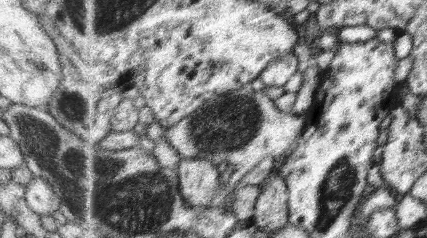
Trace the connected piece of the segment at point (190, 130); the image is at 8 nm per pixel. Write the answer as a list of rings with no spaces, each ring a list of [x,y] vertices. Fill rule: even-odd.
[[[249,83],[237,91],[218,96],[199,111],[183,118],[183,121],[179,122],[178,125],[166,128],[164,139],[172,147],[180,151],[180,155],[184,160],[207,159],[209,162],[215,163],[216,166],[227,162],[231,166],[243,167],[243,177],[245,177],[247,173],[251,173],[269,155],[274,156],[277,160],[286,155],[284,163],[287,163],[287,159],[299,147],[300,138],[308,127],[307,121],[307,114],[299,116],[299,114],[279,109],[276,100],[269,98],[269,95],[263,90],[255,91],[255,87]]]

